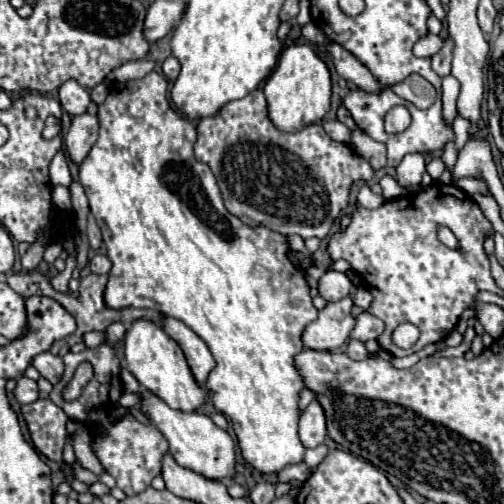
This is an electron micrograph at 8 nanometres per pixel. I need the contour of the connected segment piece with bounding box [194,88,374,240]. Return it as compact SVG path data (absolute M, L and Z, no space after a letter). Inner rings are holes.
M260 88L250 92L246 98L224 106L216 118L202 118L198 122L194 154L196 160L210 166L222 192L224 206L230 214L248 226L268 226L280 234L298 234L302 238L316 236L324 240L342 208L348 206L350 186L354 182L370 182L374 178L372 166L362 160L350 146L334 142L324 132L322 124L306 126L296 134L276 130L268 118L266 98Z

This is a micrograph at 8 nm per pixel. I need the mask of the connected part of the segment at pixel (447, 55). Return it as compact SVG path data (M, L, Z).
M446 38L442 50L438 54L432 56L432 68L436 70L436 74L440 74L442 78L450 74L450 60L452 60L452 50L454 50L454 42L452 38Z

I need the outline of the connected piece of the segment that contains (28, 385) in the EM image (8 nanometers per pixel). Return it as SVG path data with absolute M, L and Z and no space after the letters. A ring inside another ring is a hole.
M20 376L16 380L16 388L14 388L14 396L20 404L30 404L38 400L38 384L26 376Z

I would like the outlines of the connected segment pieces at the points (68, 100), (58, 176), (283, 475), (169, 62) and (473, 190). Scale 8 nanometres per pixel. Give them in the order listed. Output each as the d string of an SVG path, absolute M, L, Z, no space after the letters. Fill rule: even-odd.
M66 80L60 86L60 104L70 116L78 116L78 114L86 112L88 104L90 104L90 94L76 80Z
M58 150L58 154L52 158L52 164L50 164L50 178L52 178L52 184L62 184L62 186L70 186L72 178L70 178L70 172L68 172L68 162L66 162L66 154L64 150Z
M304 461L298 464L292 464L284 468L284 470L278 474L277 482L288 482L290 480L298 480L304 482L309 477L309 473L307 472L308 469L306 464L304 464Z
M168 56L168 58L164 60L162 72L164 72L164 76L170 78L170 80L176 80L176 78L178 78L178 74L180 74L180 64L176 62L174 56Z
M460 178L460 180L456 180L456 186L458 186L460 190L464 190L466 194L470 194L470 196L474 196L474 194L490 196L488 184L486 184L482 178Z

